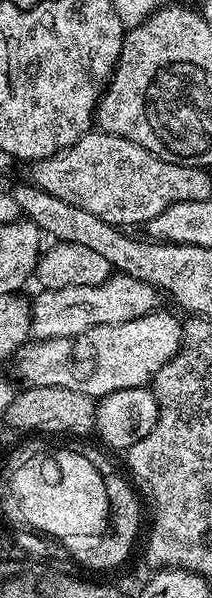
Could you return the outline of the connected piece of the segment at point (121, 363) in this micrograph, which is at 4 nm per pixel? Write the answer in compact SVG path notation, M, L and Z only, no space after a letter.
M165 309L149 311L144 317L136 317L132 321L124 321L116 325L96 325L84 333L72 338L43 339L30 341L17 351L18 375L26 387L59 387L72 389L76 393L84 393L97 401L103 395L116 393L116 389L132 389L145 387L153 380L154 374L182 348L184 327L174 315Z

